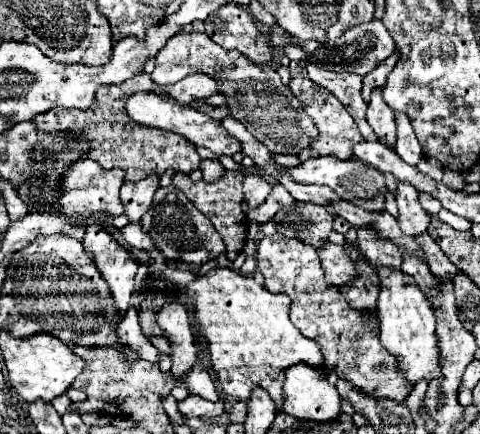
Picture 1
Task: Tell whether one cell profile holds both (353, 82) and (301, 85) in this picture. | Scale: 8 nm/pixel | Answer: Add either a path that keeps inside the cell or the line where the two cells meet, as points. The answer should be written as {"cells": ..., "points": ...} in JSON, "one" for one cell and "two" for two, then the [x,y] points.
{"cells":"two","points":[[304,70],[307,71],[308,78],[312,82],[327,88],[342,102],[350,116],[356,121],[363,141]]}

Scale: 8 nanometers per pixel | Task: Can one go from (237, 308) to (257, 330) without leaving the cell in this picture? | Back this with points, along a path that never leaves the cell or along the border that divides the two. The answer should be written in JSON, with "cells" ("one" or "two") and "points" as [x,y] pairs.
{"cells":"one","points":[[245,322]]}

